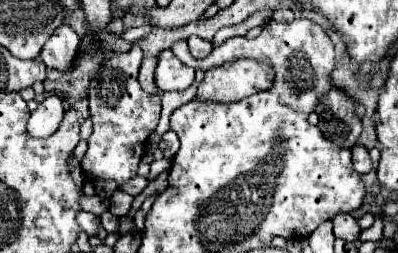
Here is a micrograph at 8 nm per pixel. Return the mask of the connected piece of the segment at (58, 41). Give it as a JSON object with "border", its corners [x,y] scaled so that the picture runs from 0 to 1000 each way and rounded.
{"border":[[[161,87],[156,103],[146,103],[146,119],[136,119],[136,134],[111,174],[101,206],[101,237],[121,269],[171,277],[196,206],[196,174],[201,174],[201,142],[186,126],[176,95]]]}

